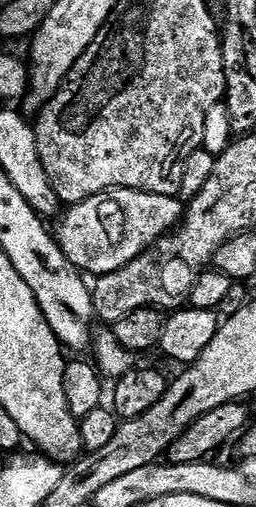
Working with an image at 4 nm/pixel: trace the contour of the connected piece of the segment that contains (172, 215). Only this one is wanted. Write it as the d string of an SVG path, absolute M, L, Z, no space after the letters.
M109 187L86 201L71 204L54 234L62 253L77 271L89 271L92 277L99 277L137 259L181 222L185 210L185 204L176 195Z

